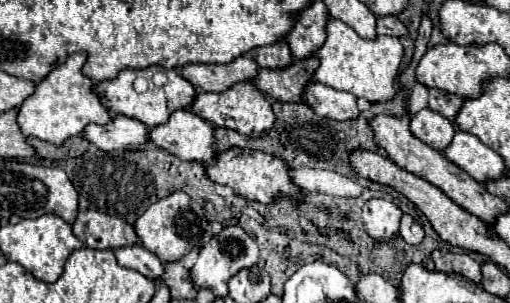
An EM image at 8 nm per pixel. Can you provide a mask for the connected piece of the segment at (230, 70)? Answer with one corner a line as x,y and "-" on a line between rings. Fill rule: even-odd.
239,56
229,64
185,64
179,68
181,76
197,90
221,92
237,82
255,78
259,66
251,56

